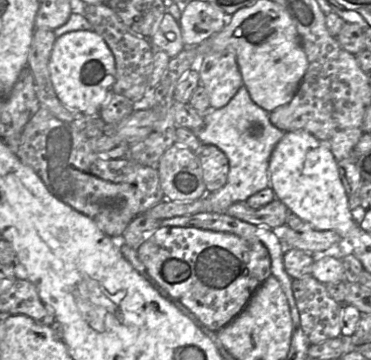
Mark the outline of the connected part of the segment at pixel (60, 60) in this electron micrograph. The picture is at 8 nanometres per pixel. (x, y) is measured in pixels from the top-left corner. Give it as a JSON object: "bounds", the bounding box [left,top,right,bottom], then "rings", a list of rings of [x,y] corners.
{"bounds":[48,30,116,114],"rings":[[[94,30],[71,31],[56,38],[48,70],[59,101],[68,109],[84,114],[99,113],[112,92],[116,78],[114,56],[104,39]]]}

